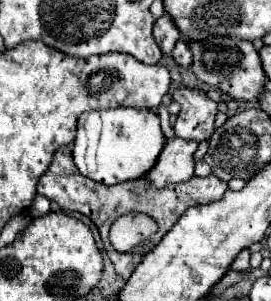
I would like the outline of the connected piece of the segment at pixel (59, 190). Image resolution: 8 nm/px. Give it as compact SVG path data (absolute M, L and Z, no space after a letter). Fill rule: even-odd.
M59 147L59 151L55 151L53 155L53 161L51 161L51 167L45 171L45 175L39 179L39 185L37 185L37 193L47 197L49 201L55 201L61 209L69 209L69 211L79 211L83 215L87 215L99 229L101 233L101 239L103 239L103 245L105 245L105 253L107 257L111 259L111 263L115 265L115 271L123 277L123 279L129 279L129 275L133 273L133 269L137 267L137 263L141 261L141 257L145 255L147 249L155 247L161 237L177 223L177 219L191 207L191 205L203 205L203 203L215 203L219 201L225 191L229 189L227 183L223 183L221 179L217 179L215 175L209 175L205 179L201 177L191 177L183 183L175 183L171 187L165 187L165 189L155 189L149 185L147 179L133 179L133 181L123 181L119 185L105 185L105 183L97 183L97 181L91 181L87 179L85 175L79 175L79 169L75 167L73 163L73 155L71 155L71 149L69 147ZM131 211L139 211L139 213L145 213L145 215L151 215L157 223L159 223L159 233L149 239L147 243L139 245L137 249L133 251L127 251L127 253L119 253L115 251L111 245L109 245L109 227L111 223L123 215L123 213L131 213Z

